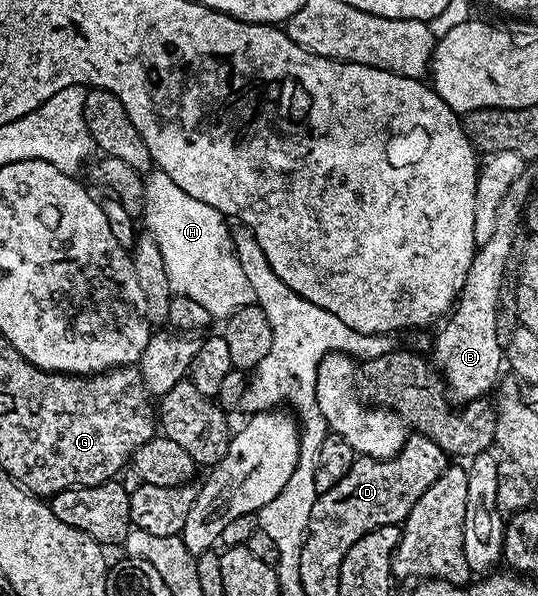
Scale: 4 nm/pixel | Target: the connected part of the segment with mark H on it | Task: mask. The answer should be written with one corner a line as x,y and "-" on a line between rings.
156,169
151,176
145,182
145,190
151,193
151,211
147,214
147,222
160,244
174,293
197,300
215,320
226,320
241,308
252,305
256,301
257,291
247,275
247,269
243,267
242,259
236,253
233,230
228,219
217,208
185,192
164,170

